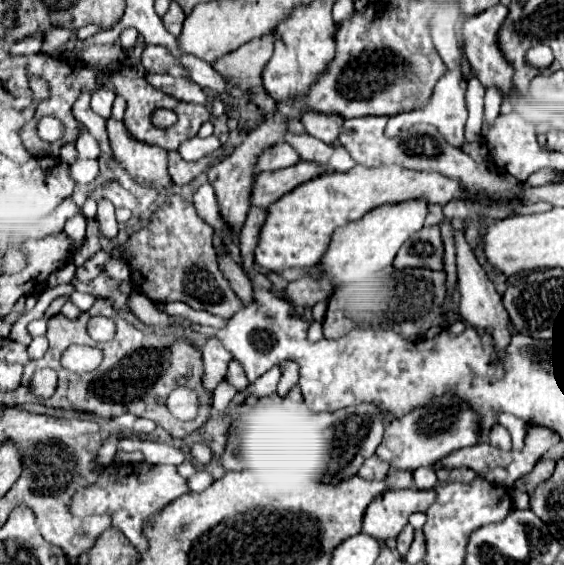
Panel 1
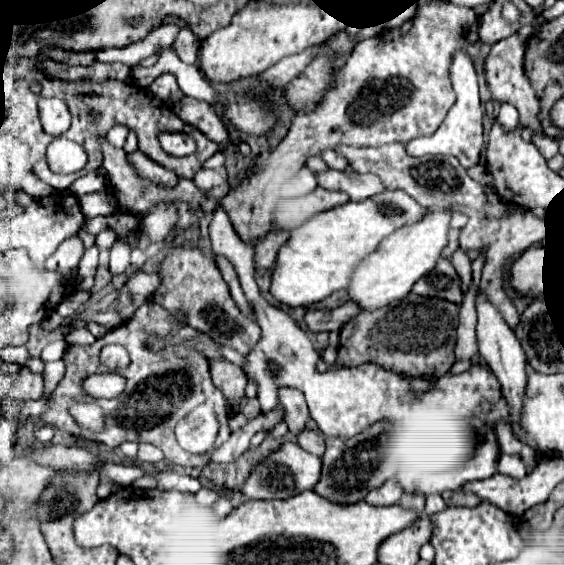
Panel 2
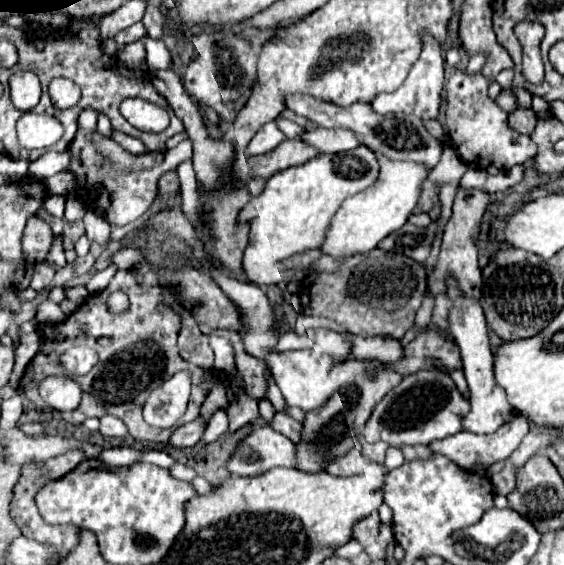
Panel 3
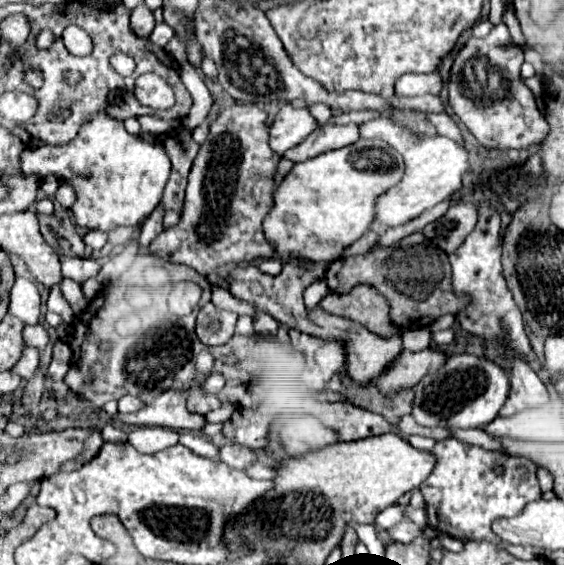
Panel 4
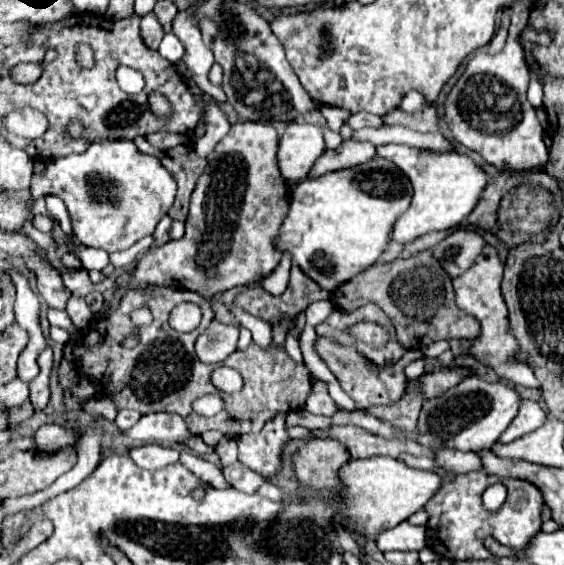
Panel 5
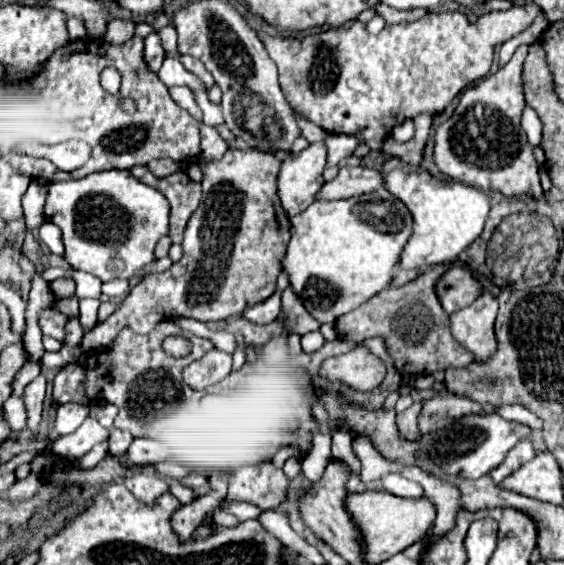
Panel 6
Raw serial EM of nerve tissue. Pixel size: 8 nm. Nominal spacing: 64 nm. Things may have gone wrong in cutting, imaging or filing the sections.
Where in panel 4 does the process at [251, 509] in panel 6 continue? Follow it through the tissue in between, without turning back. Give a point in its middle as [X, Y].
[235, 455]

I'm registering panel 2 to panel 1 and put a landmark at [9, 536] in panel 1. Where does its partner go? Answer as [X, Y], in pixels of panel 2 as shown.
[19, 563]

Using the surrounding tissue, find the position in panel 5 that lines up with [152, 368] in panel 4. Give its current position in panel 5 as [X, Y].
[152, 385]

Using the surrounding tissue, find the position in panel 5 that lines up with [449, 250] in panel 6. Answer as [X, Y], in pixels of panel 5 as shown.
[454, 217]

